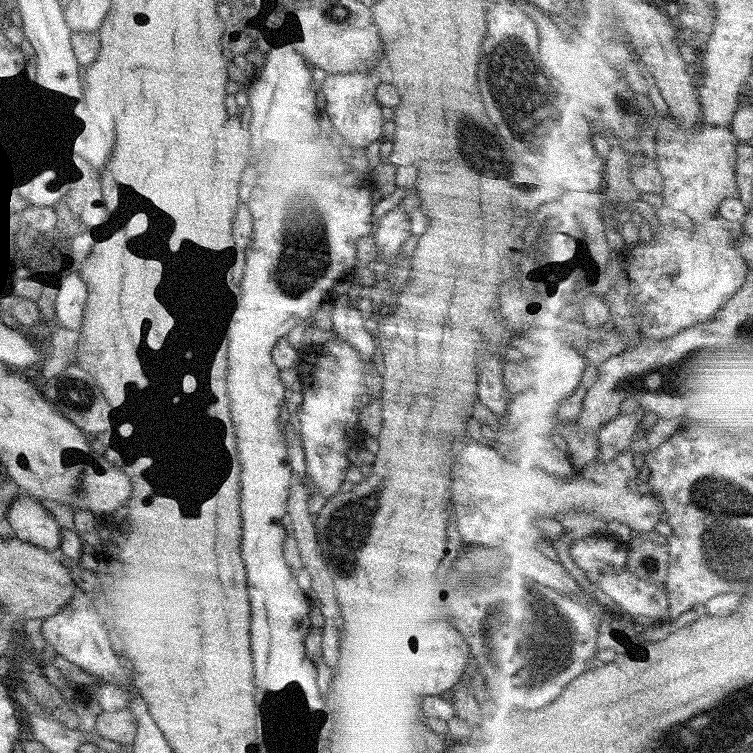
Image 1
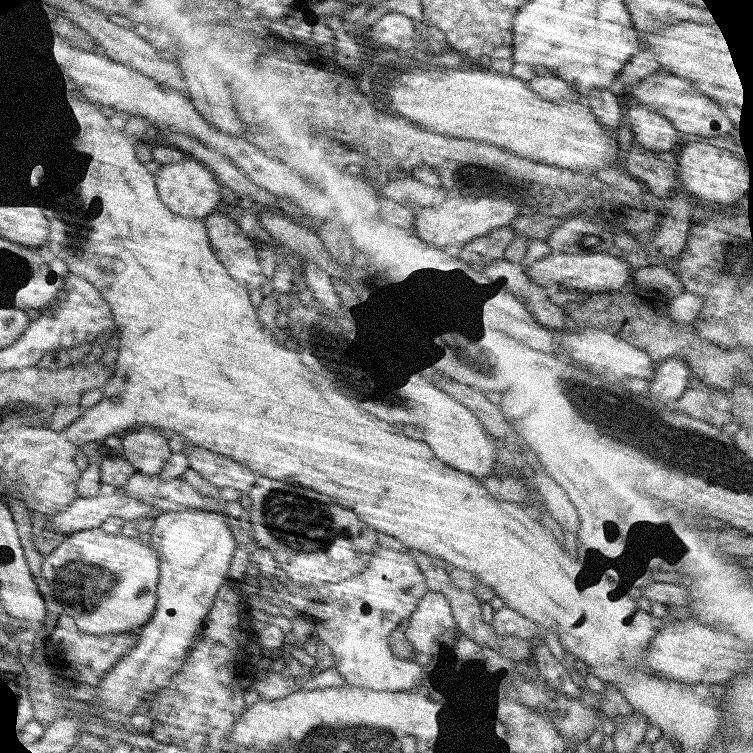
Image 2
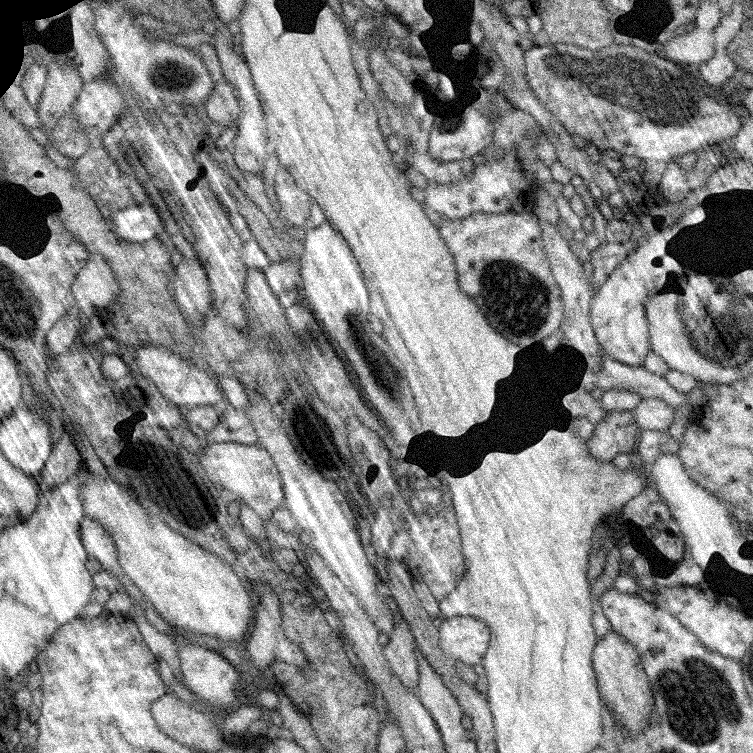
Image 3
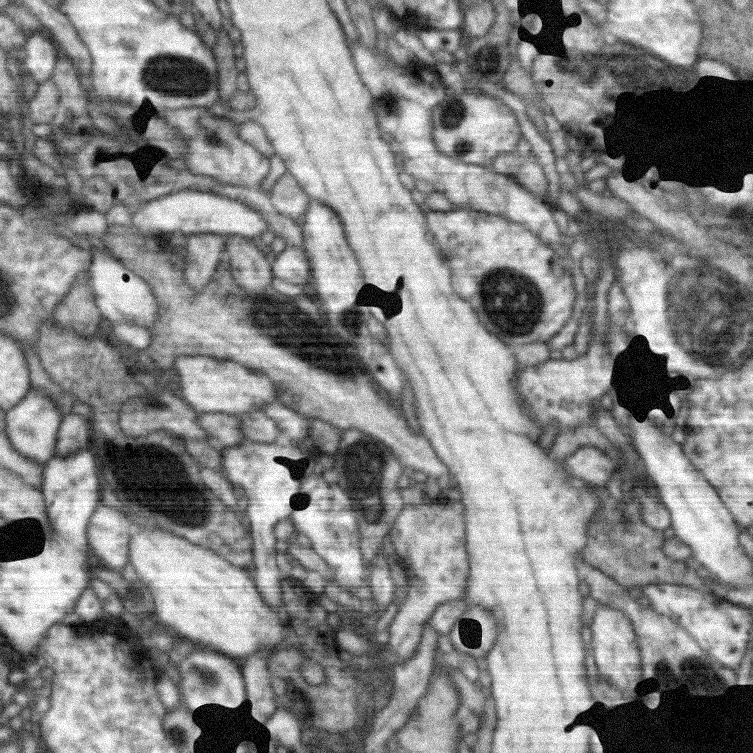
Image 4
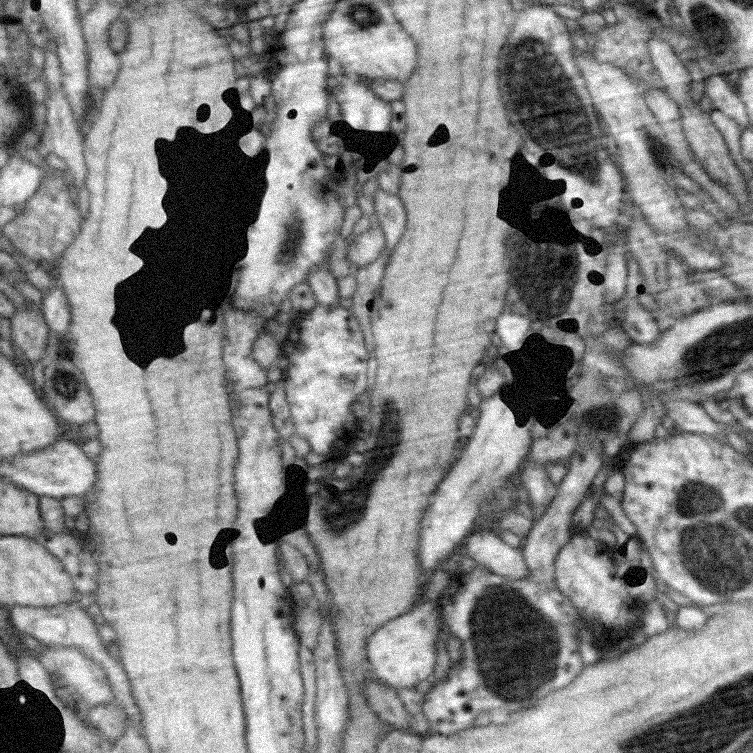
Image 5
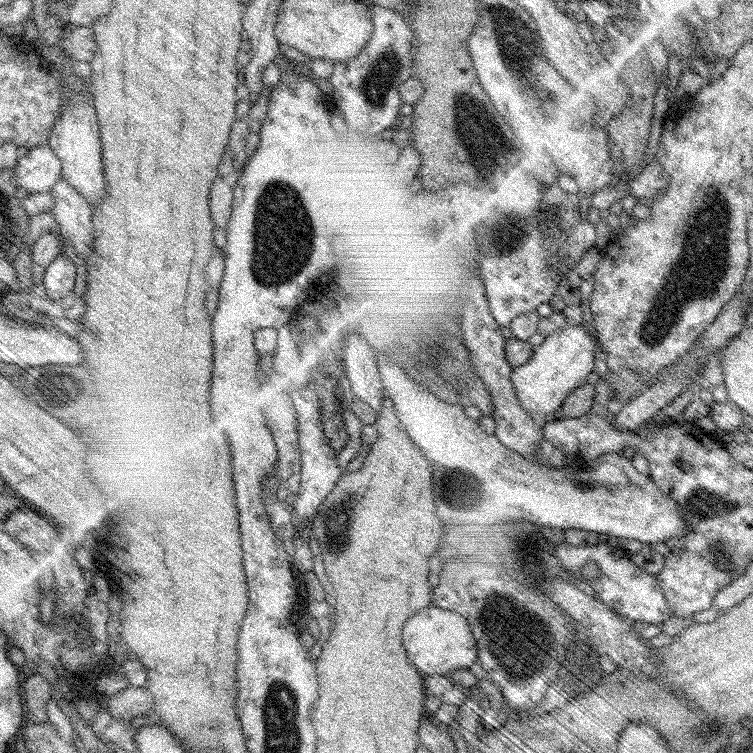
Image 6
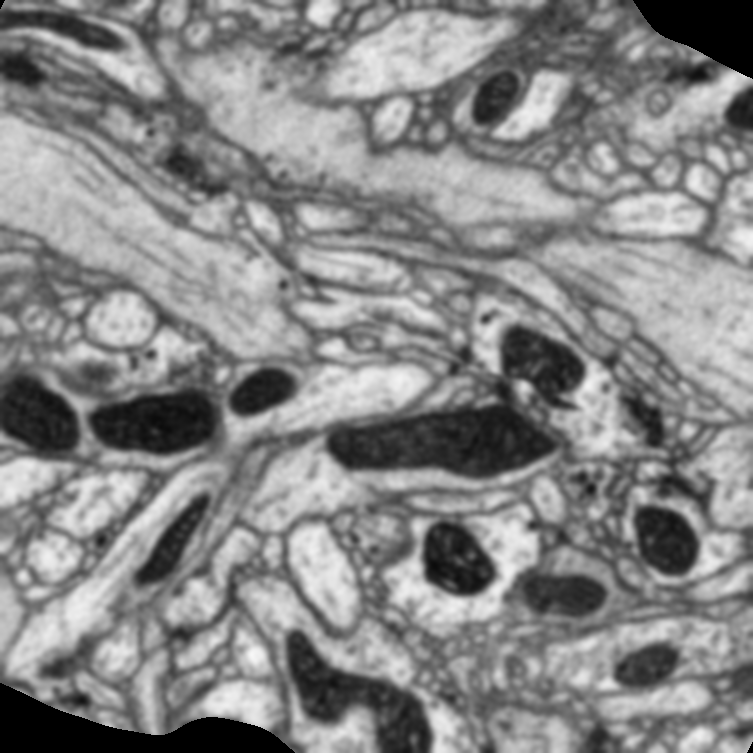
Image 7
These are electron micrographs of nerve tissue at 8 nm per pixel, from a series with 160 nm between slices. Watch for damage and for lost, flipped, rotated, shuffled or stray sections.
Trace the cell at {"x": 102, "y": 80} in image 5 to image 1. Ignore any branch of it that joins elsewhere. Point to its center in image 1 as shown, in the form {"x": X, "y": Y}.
{"x": 84, "y": 13}

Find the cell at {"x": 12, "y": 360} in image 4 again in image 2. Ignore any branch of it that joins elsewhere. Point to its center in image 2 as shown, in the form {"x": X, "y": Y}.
{"x": 721, "y": 177}

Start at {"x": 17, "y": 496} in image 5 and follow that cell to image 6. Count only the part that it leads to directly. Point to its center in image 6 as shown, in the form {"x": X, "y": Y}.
{"x": 34, "y": 531}

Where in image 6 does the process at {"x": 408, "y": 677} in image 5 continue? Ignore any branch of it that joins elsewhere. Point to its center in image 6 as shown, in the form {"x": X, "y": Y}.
{"x": 437, "y": 641}

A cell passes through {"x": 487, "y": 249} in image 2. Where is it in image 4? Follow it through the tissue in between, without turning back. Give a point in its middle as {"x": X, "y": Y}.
{"x": 256, "y": 427}

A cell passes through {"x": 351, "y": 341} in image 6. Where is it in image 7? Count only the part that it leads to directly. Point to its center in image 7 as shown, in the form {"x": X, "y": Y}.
{"x": 335, "y": 347}

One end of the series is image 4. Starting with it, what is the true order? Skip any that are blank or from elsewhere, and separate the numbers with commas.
4, 3, 2, 7, 6, 1, 5

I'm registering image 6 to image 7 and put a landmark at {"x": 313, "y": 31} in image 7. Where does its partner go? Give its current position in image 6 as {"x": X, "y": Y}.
{"x": 102, "y": 569}

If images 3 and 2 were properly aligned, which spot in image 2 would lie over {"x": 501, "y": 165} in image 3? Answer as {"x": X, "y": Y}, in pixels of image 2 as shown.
{"x": 371, "y": 628}

